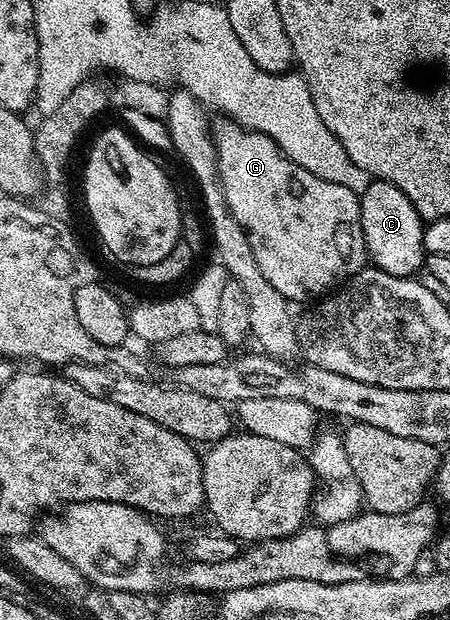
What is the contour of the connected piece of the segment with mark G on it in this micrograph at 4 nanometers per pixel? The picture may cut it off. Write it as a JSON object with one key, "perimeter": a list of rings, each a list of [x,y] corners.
{"perimeter":[[[232,119],[220,120],[212,122],[211,132],[221,190],[231,215],[245,228],[251,251],[255,251],[255,263],[259,263],[259,271],[263,271],[263,279],[291,303],[308,302],[366,268],[367,250],[358,193],[347,191],[347,187],[339,183],[327,183],[327,179],[319,179],[319,175],[311,175],[311,171],[295,164],[267,135],[246,129]]]}

